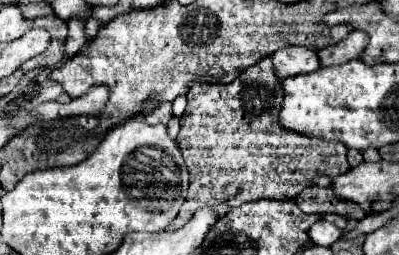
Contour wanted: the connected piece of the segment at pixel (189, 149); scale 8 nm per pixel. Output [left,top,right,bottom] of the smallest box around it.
[167,56,349,232]

